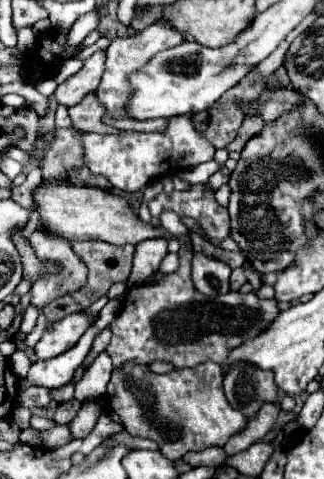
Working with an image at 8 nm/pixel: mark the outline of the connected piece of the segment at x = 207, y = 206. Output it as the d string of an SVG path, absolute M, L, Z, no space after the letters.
M194 184L188 190L174 190L172 194L158 194L150 204L152 218L160 218L162 212L172 210L180 218L192 218L204 232L206 240L220 244L230 236L228 210L214 198L214 190L208 184Z

